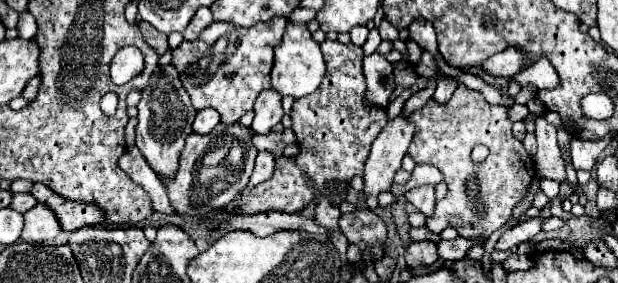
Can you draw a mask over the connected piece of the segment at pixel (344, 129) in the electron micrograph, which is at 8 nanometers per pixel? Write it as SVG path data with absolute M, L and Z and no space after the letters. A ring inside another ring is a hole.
M324 40L322 54L326 60L326 76L318 90L310 96L296 99L290 111L292 130L298 140L300 152L292 158L280 156L276 160L274 176L254 188L244 188L238 198L234 198L222 214L230 212L248 212L256 214L260 210L284 210L284 212L300 212L304 210L316 194L334 196L342 192L342 186L350 186L354 176L364 176L364 162L368 160L368 150L376 140L376 134L386 126L386 112L368 110L364 104L364 72L362 72L362 48L354 44L340 44L332 40Z

